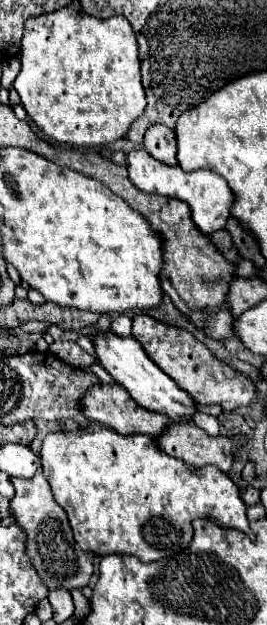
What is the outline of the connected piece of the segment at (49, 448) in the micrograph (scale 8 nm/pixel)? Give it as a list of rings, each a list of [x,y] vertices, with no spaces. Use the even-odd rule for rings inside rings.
[[[99,423],[73,431],[49,433],[43,439],[41,465],[55,501],[67,511],[75,541],[83,551],[93,551],[97,555],[135,555],[143,563],[153,563],[189,547],[193,541],[191,523],[195,519],[211,519],[221,527],[249,533],[247,505],[241,499],[239,487],[223,471],[187,465],[161,451],[149,435],[123,437]]]

